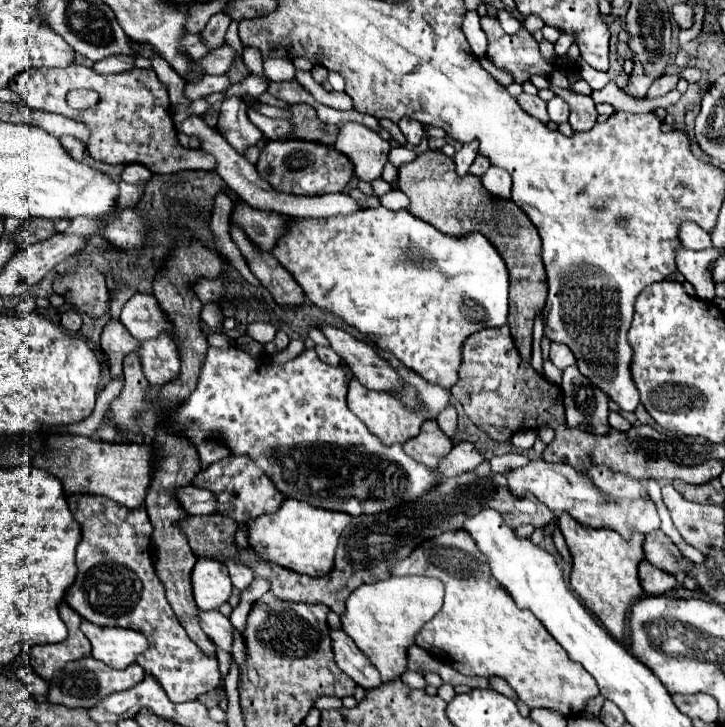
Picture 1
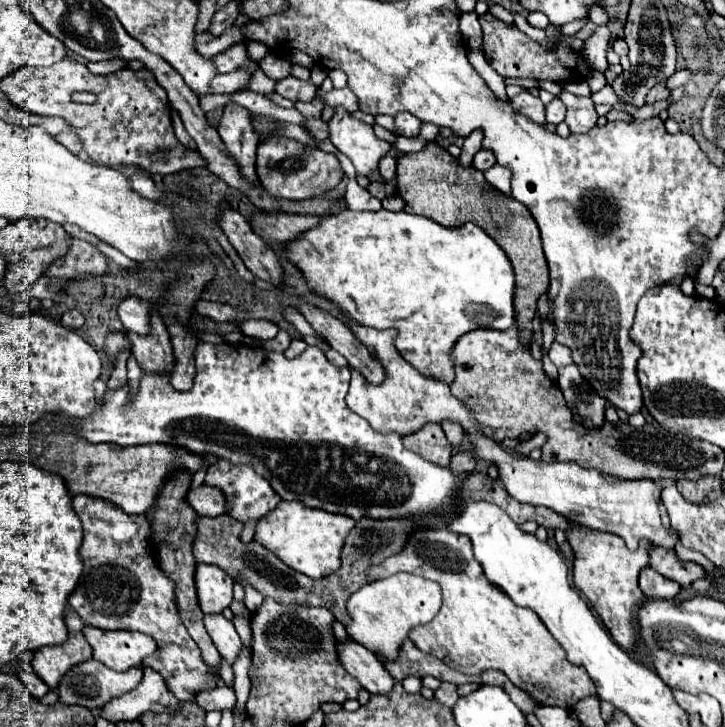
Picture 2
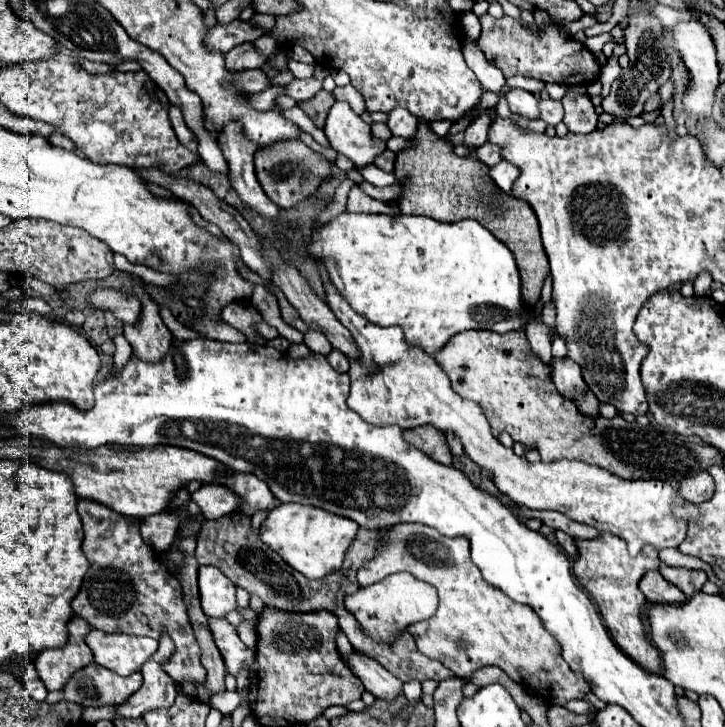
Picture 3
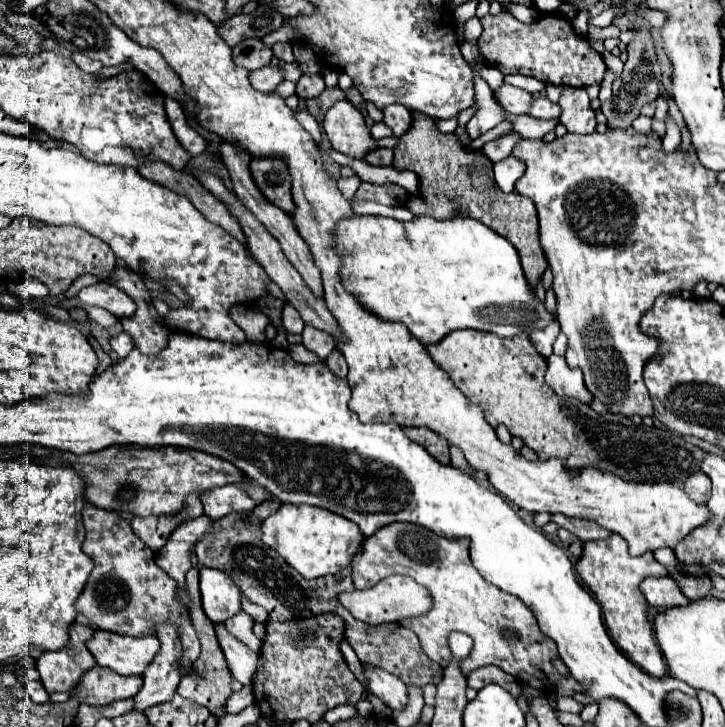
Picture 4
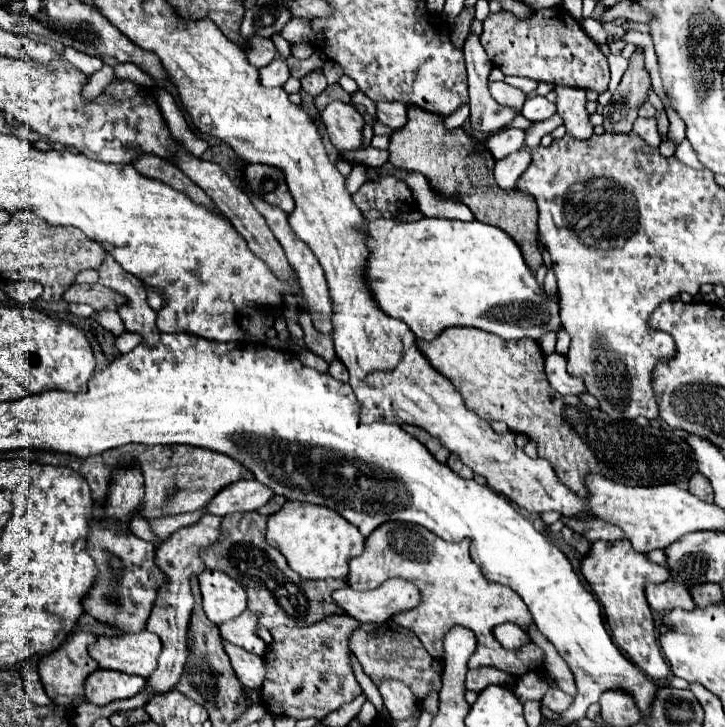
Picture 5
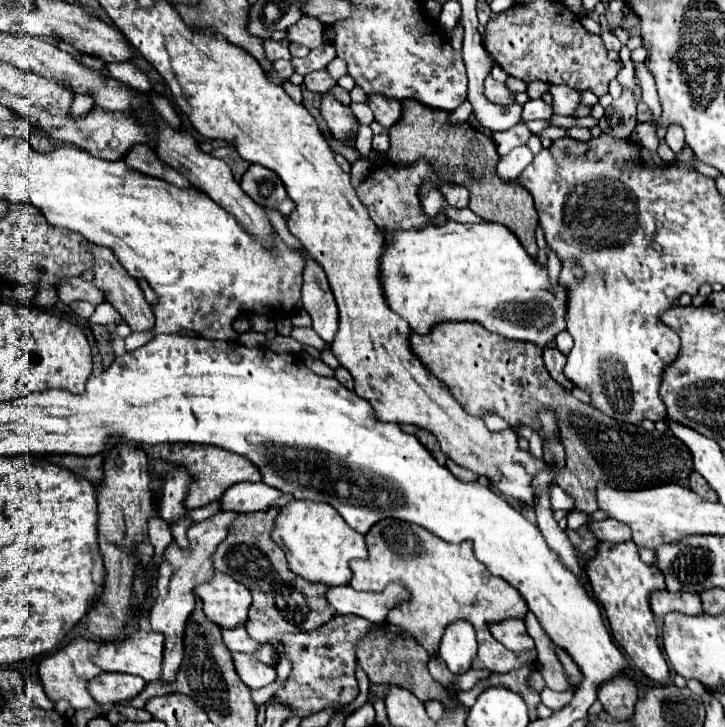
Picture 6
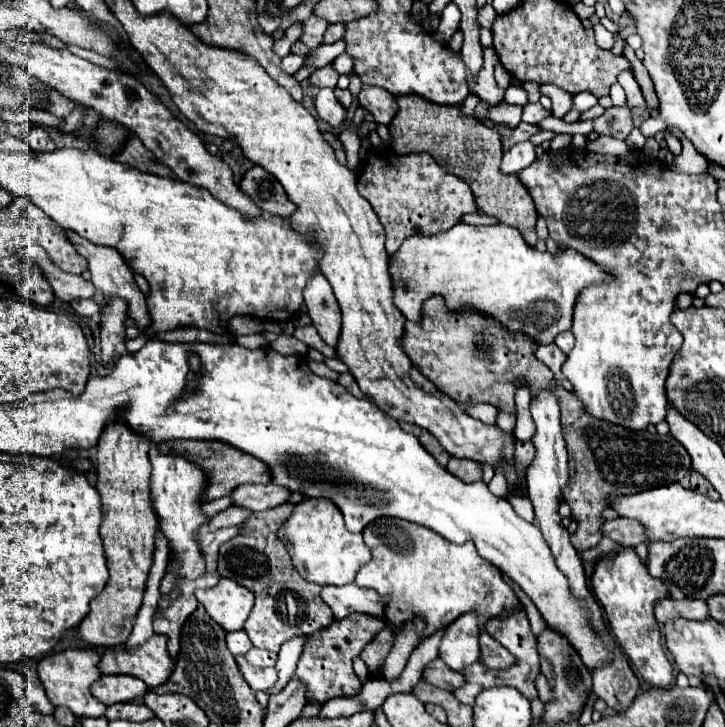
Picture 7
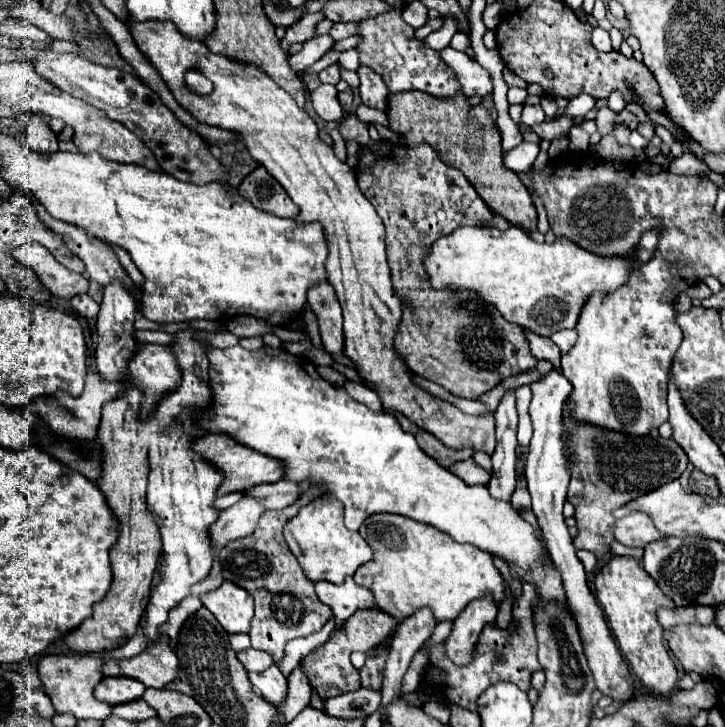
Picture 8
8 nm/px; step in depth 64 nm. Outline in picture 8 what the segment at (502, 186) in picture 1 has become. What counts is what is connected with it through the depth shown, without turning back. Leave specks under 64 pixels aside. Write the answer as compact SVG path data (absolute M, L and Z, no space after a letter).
M522 142L504 156L504 166L514 172L530 170L538 152L540 152L540 146L536 142Z

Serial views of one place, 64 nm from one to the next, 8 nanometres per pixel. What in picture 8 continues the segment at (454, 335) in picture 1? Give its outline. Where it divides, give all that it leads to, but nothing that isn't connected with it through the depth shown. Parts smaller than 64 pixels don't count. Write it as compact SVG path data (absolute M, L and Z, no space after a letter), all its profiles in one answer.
M464 226L464 228L458 228L454 234L434 242L430 258L424 262L424 266L430 276L432 288L444 288L444 286L472 288L472 290L480 292L486 302L492 302L508 322L520 324L522 328L534 330L536 334L542 334L542 336L552 336L554 332L558 332L562 328L574 328L578 324L580 312L582 312L586 300L594 292L610 294L610 292L618 290L620 286L624 286L630 272L634 270L634 266L640 266L652 258L654 250L658 248L662 232L664 232L662 226L646 230L640 236L640 242L630 256L600 256L590 250L584 250L582 246L570 242L564 236L558 236L552 244L548 244L548 242L532 240L518 226L510 226L510 230L506 230L506 232L502 232L498 228L486 228L486 226L482 226L482 228Z

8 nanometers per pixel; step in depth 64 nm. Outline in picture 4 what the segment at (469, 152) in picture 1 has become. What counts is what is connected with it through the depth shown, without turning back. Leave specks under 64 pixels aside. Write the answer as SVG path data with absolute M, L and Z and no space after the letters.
M480 56L476 62L470 64L472 74L474 74L474 104L476 104L476 112L472 116L472 120L468 122L468 134L472 138L478 138L480 134L488 132L490 128L494 128L496 124L500 124L506 116L502 112L502 106L498 106L498 102L494 100L494 92L492 88L486 84L486 80L480 76L480 70L486 66L486 60Z

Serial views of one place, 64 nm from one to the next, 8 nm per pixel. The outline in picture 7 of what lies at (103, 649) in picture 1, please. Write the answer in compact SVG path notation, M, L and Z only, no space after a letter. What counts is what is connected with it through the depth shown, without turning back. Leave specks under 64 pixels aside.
M154 634L134 650L108 650L102 654L98 668L102 674L128 674L140 678L148 688L158 688L174 670L174 658L166 648L166 640L162 634Z

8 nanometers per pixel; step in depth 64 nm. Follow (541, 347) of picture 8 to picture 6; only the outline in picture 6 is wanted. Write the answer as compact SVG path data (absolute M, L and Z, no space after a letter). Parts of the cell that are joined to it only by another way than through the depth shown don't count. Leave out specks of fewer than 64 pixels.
M546 348L542 356L544 356L544 366L548 368L550 376L552 376L558 384L566 386L566 390L570 390L574 384L562 374L562 368L564 368L564 364L566 364L566 356L564 356L558 348Z

